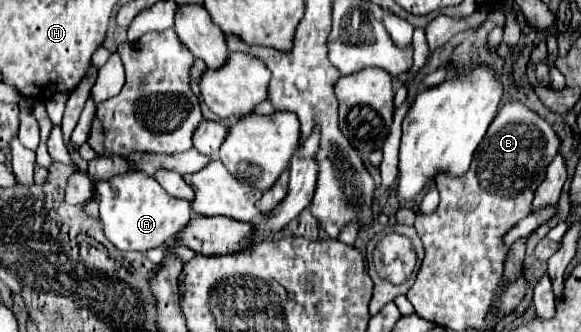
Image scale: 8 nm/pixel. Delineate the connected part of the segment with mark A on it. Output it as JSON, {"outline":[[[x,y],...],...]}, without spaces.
{"outline":[[[125,172],[109,180],[99,180],[95,182],[95,190],[101,198],[99,214],[103,232],[119,250],[147,252],[151,248],[159,248],[171,236],[181,232],[191,218],[191,204],[183,198],[169,196],[159,182],[145,172]]]}

